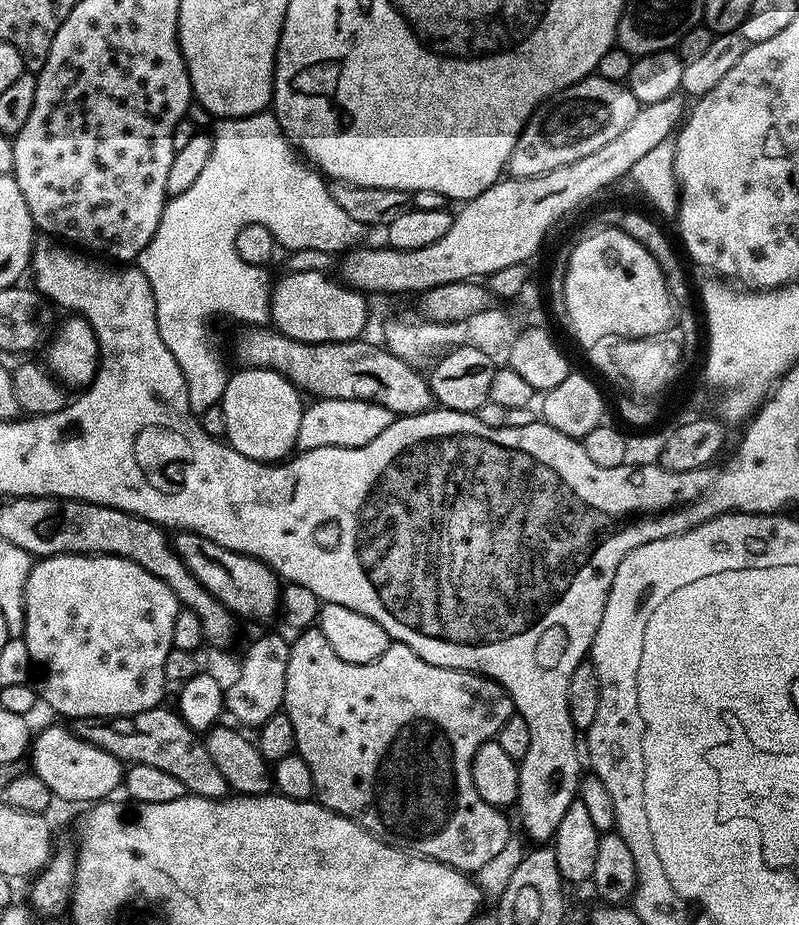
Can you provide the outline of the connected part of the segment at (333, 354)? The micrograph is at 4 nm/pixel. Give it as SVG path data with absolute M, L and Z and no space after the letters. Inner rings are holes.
M244 326L236 336L236 356L241 365L249 368L272 368L287 376L297 388L305 393L316 392L317 397L338 396L344 398L371 400L381 404L393 414L415 414L427 412L433 407L434 397L427 379L417 369L408 365L402 358L388 352L379 343L367 344L364 338L354 340L292 340L272 326Z

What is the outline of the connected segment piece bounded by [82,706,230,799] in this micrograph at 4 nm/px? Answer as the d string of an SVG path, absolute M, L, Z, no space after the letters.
M164 707L147 708L133 712L131 716L89 719L85 723L88 725L82 729L82 735L85 740L117 756L121 762L158 766L160 770L166 770L195 796L212 799L227 797L230 789L226 778L222 778L222 770L214 766L214 758L210 758L203 739L183 720L178 711Z

